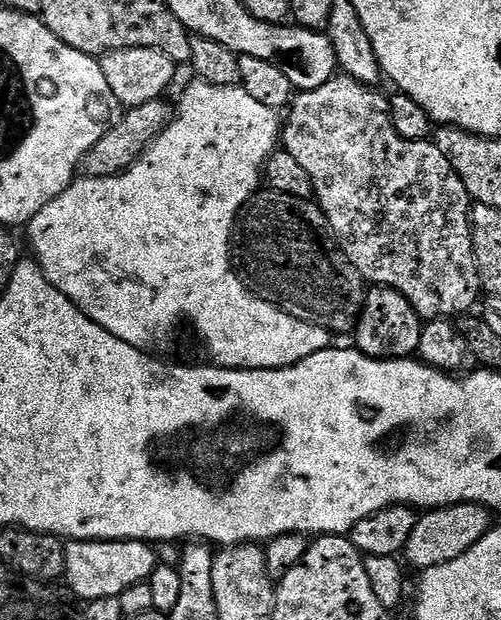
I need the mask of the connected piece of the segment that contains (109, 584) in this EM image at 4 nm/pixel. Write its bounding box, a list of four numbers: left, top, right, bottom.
[64,540,158,603]

